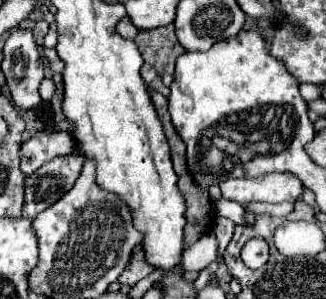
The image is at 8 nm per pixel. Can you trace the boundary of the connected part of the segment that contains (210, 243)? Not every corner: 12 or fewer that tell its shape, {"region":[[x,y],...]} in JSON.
{"region":[[208,232],[182,254],[182,272],[200,272],[218,258],[218,240]]}

